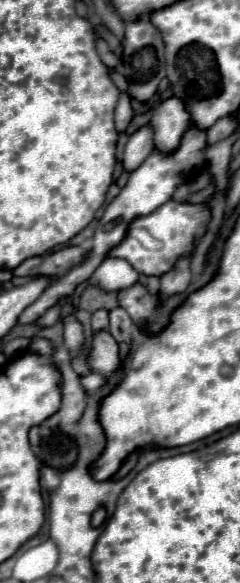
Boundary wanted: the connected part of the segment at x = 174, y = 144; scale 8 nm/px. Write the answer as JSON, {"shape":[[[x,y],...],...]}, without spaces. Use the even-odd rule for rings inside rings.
{"shape":[[[168,98],[154,110],[150,126],[154,148],[158,152],[172,154],[180,146],[184,130],[188,130],[190,126],[190,114],[186,112],[182,100]]]}

